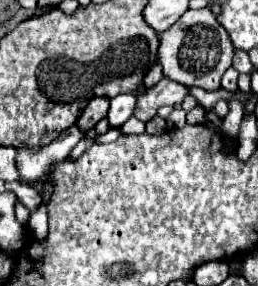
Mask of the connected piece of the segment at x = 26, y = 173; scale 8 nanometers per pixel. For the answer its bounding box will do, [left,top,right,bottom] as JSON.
[16,126,84,184]

